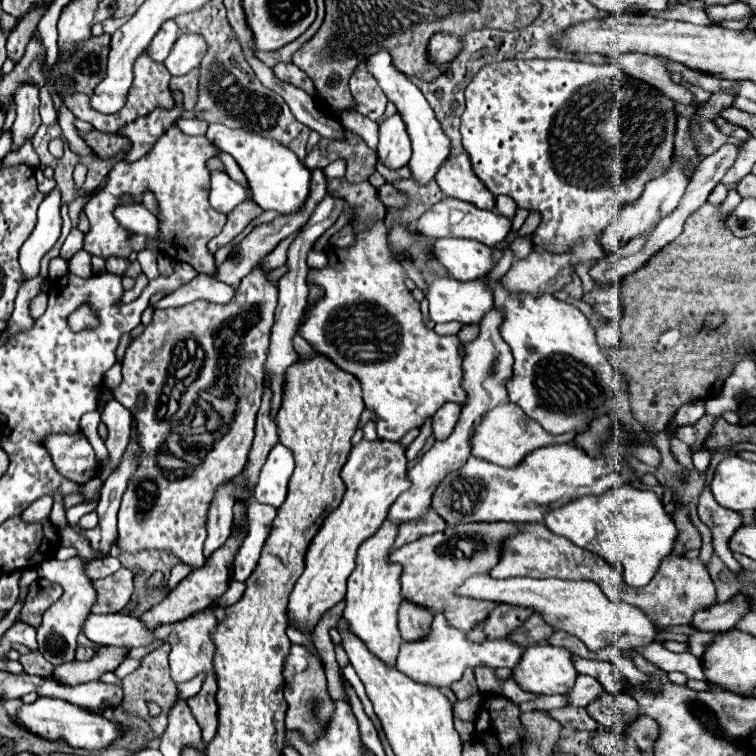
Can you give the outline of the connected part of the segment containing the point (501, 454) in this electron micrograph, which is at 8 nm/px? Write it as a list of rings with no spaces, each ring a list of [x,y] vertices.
[[[501,404],[493,410],[487,412],[487,416],[483,418],[483,422],[475,428],[475,434],[471,438],[471,446],[473,446],[473,456],[505,466],[505,468],[515,468],[517,464],[523,462],[523,458],[543,446],[549,444],[559,444],[559,442],[571,442],[576,434],[559,434],[559,436],[551,436],[547,434],[539,424],[535,424],[535,420],[529,420],[519,406],[515,404]]]

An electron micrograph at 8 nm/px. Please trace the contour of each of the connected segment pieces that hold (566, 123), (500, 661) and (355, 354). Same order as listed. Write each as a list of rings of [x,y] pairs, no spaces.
[[[537,58],[535,60],[503,60],[499,64],[487,64],[475,74],[475,78],[465,88],[465,100],[467,100],[467,108],[461,116],[461,138],[463,138],[463,148],[467,150],[467,154],[471,158],[473,172],[495,196],[507,194],[517,202],[517,206],[541,212],[543,220],[533,236],[533,242],[547,250],[563,252],[573,242],[581,240],[583,236],[597,234],[599,230],[607,228],[617,218],[617,212],[621,206],[625,206],[641,196],[645,182],[661,176],[667,170],[671,156],[673,156],[673,136],[675,136],[673,100],[667,98],[657,88],[651,88],[649,84],[623,74],[613,64],[597,66],[597,64],[589,64],[589,62],[553,60],[553,58],[551,60],[537,60]]]
[[[437,612],[433,616],[431,628],[429,628],[427,636],[423,636],[423,640],[401,644],[401,650],[397,656],[397,668],[417,682],[447,688],[455,680],[459,680],[463,676],[465,668],[469,668],[469,666],[473,668],[477,664],[485,664],[491,668],[501,668],[501,666],[515,668],[515,664],[521,660],[523,652],[525,652],[525,646],[513,642],[511,638],[495,638],[495,640],[483,640],[483,642],[469,640],[467,632],[463,632],[459,628],[451,628],[447,624],[447,618],[443,616],[443,612]]]
[[[377,222],[373,228],[357,232],[355,244],[349,248],[329,248],[329,264],[321,270],[311,268],[311,282],[323,286],[323,300],[315,302],[305,316],[299,334],[317,350],[331,358],[345,372],[355,374],[363,386],[365,406],[371,408],[377,418],[377,436],[381,440],[401,440],[411,428],[421,428],[427,416],[433,416],[445,402],[465,402],[465,390],[461,388],[461,354],[457,336],[439,336],[425,326],[419,302],[405,286],[405,270],[393,260],[387,248],[387,226]]]

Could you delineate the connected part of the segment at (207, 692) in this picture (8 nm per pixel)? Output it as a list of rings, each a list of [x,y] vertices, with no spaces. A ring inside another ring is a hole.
[[[207,672],[207,678],[203,682],[203,688],[199,690],[199,694],[195,694],[193,698],[187,700],[195,720],[199,722],[201,730],[203,730],[203,742],[211,742],[213,736],[217,734],[217,724],[219,724],[219,716],[217,716],[217,700],[215,700],[215,692],[217,692],[217,680],[213,672]]]

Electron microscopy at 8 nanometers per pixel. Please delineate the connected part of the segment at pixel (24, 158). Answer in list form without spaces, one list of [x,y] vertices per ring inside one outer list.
[[[27,141],[18,151],[10,151],[3,159],[4,166],[13,166],[24,163],[34,169],[40,167],[40,160],[32,147],[31,141]]]

